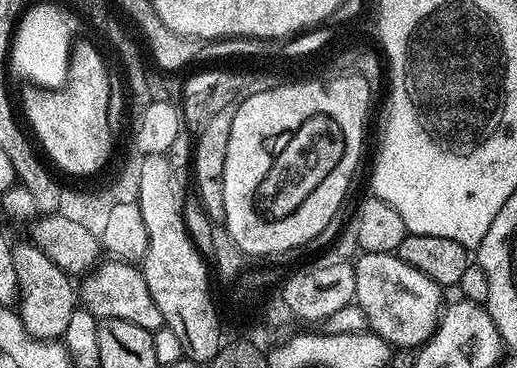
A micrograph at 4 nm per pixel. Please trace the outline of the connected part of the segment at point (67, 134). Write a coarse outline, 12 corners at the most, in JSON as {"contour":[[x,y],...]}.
{"contour":[[77,41],[60,89],[24,100],[47,161],[96,174],[114,98],[100,50]]}

